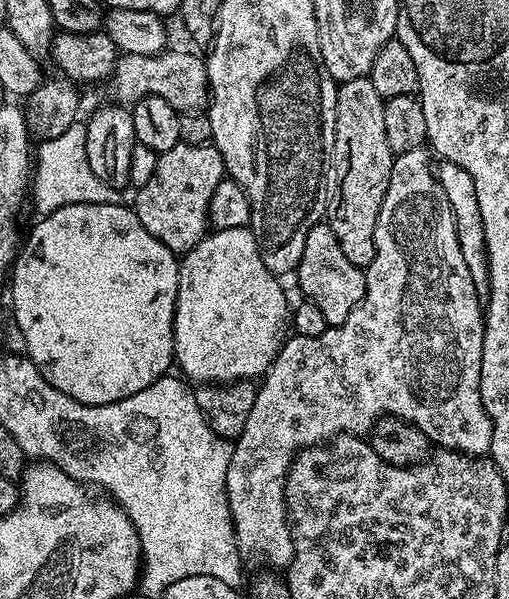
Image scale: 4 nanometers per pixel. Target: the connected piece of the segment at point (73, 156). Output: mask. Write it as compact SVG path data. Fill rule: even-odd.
M76 122L62 135L44 139L35 150L35 161L31 176L31 204L33 202L40 217L58 211L71 203L111 203L122 205L125 197L122 191L104 184L91 171L87 161L86 128Z

